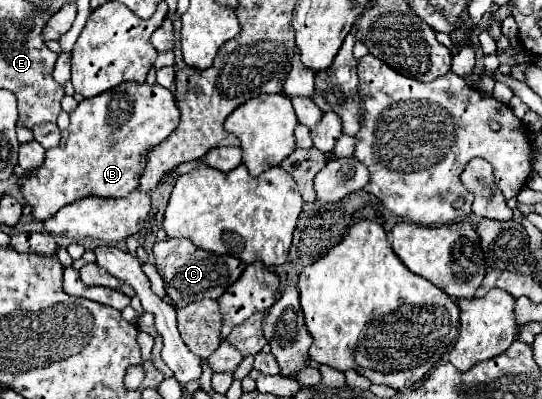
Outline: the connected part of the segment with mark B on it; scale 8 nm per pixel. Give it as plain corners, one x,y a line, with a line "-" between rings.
121,84
95,98
85,98
71,112
71,124
67,128
65,142
61,142
57,148
47,150
41,168
27,172
21,182
23,198
27,204
33,206
33,216
37,220
47,220
47,218
55,216
63,206
73,204
85,196
97,196
97,198
127,196
139,184
139,176
147,162
147,150
153,144
161,144
175,130
177,122
179,122
179,110
175,106
175,98
167,88
163,88
159,84
155,84
155,86

